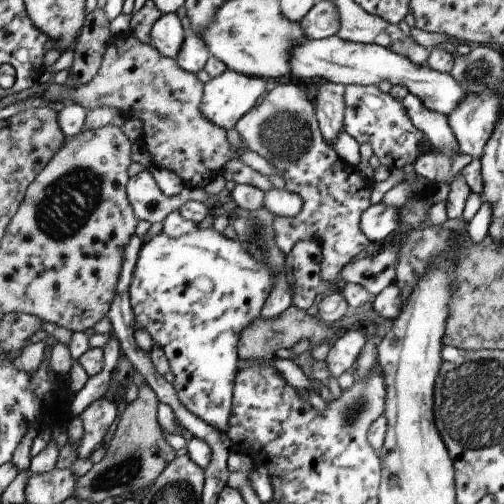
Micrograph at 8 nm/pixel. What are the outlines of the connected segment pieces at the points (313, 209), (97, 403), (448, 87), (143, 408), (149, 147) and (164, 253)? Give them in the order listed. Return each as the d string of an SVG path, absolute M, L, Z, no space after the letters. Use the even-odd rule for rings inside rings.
M275 84L275 88L273 88L273 86L269 87L258 103L251 108L251 110L248 110L243 116L241 116L236 123L234 123L234 127L235 134L238 134L242 138L242 142L246 145L246 148L257 154L257 156L263 157L276 171L280 173L280 176L283 178L284 189L287 192L298 194L302 198L301 210L295 216L273 219L272 228L274 232L274 239L276 245L279 247L279 250L283 251L285 254L288 254L289 249L296 242L302 240L314 240L317 242L321 249L322 258L319 263L321 282L323 282L324 285L327 283L333 283L336 286L336 292L340 292L340 284L343 280L338 278L338 272L341 271L342 266L345 266L350 262L349 260L351 260L353 256L357 256L360 251L364 251L370 243L359 228L359 217L360 214L369 205L371 205L369 203L369 192L371 192L373 180L369 178L362 178L356 167L345 164L342 160L339 160L339 157L336 155L333 147L322 137L315 118L315 107L311 106L311 101L307 99L307 96L305 96L303 88L299 88L299 84Z
M99 397L88 404L80 413L83 436L77 450L77 458L89 458L90 453L103 443L109 426L117 418L115 401L107 397Z
M337 35L324 39L305 39L291 51L290 72L293 76L317 76L332 83L345 85L375 85L389 82L391 85L404 86L421 104L433 112L449 114L466 95L451 78L449 73L442 73L425 65L412 63L405 55L400 55L387 47L376 44L356 43L343 40Z
M147 383L138 386L135 400L126 403L120 412L105 454L99 462L93 463L83 476L76 478L71 496L78 501L101 503L105 498L117 498L121 494L134 493L150 486L175 456L175 451L161 436L161 427L156 421L157 403L157 397Z
M114 35L106 48L100 67L83 86L52 83L42 98L61 98L79 103L86 111L96 108L115 109L122 118L138 118L143 131L140 145L147 151L151 164L175 173L188 188L205 188L228 160L238 154L229 146L226 130L211 124L198 109L202 84L192 72L185 72L169 57L159 54L150 43L143 44L133 35Z
M198 227L178 237L168 237L162 232L142 243L132 273L128 297L134 318L133 328L144 328L152 342L162 348L168 369L174 376L170 385L183 408L219 433L225 433L231 414L233 381L239 371L235 367L239 333L259 316L264 300L274 285L273 273L245 253L237 241L223 237L213 228Z

